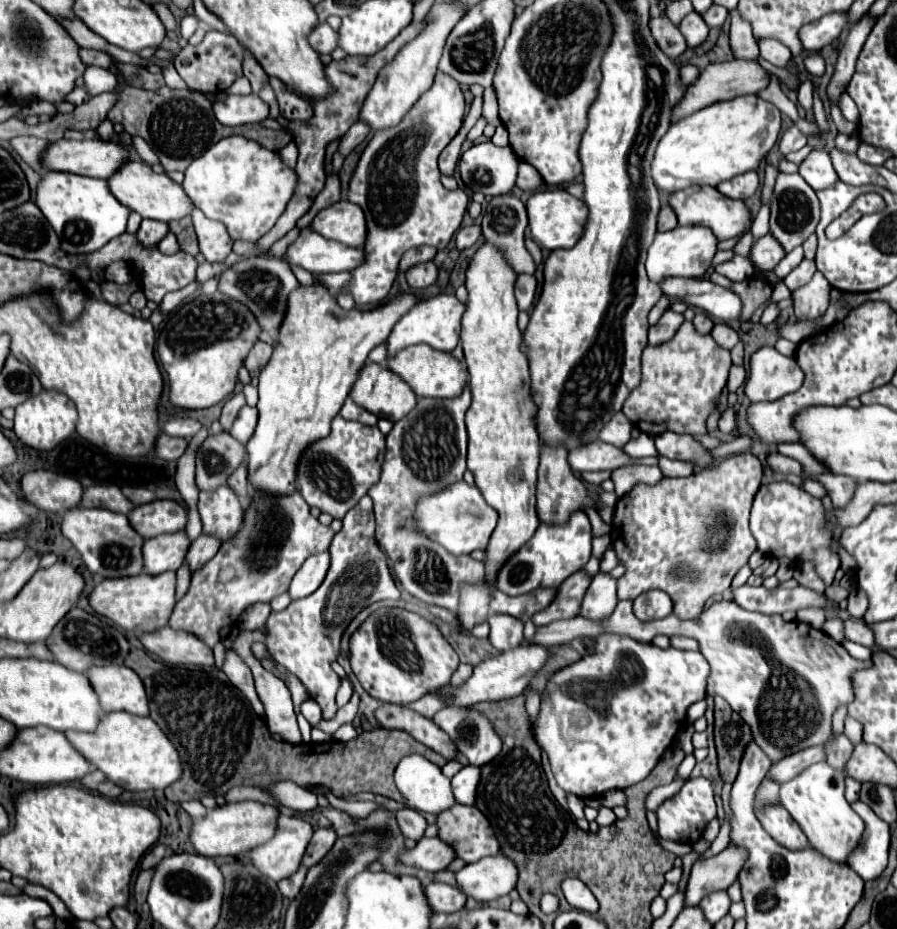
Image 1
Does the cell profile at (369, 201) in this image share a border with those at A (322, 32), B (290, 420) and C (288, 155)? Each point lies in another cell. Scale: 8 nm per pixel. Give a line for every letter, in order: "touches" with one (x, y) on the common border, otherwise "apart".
A: apart
B: touches (379, 304)
C: apart

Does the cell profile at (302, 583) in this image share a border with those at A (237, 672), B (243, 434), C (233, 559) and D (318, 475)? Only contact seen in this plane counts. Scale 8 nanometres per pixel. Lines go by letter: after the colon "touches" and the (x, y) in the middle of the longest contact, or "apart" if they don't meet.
A: apart
B: apart
C: touches (302, 565)
D: apart

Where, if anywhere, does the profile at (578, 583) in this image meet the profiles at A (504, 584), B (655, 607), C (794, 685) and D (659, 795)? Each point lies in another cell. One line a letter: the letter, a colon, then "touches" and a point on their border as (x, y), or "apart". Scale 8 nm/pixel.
A: touches (570, 575)
B: apart
C: touches (557, 620)
D: apart

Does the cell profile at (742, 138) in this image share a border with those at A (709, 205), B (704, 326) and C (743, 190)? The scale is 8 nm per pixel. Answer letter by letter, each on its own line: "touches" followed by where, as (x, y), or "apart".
A: touches (691, 186)
B: apart
C: touches (735, 176)

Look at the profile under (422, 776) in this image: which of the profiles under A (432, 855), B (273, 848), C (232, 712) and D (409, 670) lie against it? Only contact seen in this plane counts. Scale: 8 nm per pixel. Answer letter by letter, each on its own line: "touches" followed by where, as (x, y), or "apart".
A: apart
B: apart
C: touches (396, 767)
D: apart

